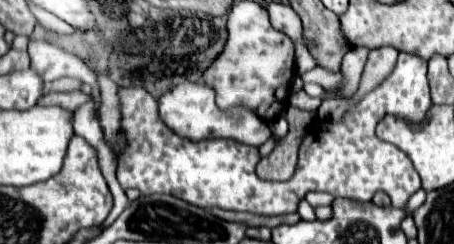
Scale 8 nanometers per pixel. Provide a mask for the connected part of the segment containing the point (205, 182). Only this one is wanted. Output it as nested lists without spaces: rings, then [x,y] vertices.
[[[400,54],[394,72],[368,96],[364,96],[340,124],[334,122],[320,122],[320,126],[314,126],[310,134],[304,136],[302,146],[299,148],[299,160],[295,174],[288,182],[264,182],[256,176],[254,168],[260,160],[258,148],[240,144],[232,138],[206,138],[206,140],[188,140],[174,134],[166,124],[158,118],[158,106],[156,98],[152,98],[142,88],[120,88],[120,114],[122,114],[122,136],[126,140],[126,146],[120,150],[118,160],[118,182],[124,190],[138,188],[144,196],[146,194],[174,194],[176,198],[182,198],[184,202],[190,202],[198,208],[222,208],[222,210],[234,210],[234,212],[252,212],[260,216],[278,216],[278,214],[290,214],[296,212],[298,202],[306,196],[306,192],[328,192],[332,196],[342,198],[354,198],[360,202],[372,200],[374,192],[384,190],[392,198],[392,206],[404,208],[408,198],[420,190],[420,176],[414,170],[410,158],[398,150],[396,146],[386,144],[376,136],[376,124],[386,114],[400,114],[400,118],[406,118],[410,122],[422,122],[426,116],[426,110],[430,108],[430,86],[426,78],[426,66],[428,62],[418,58],[416,54]]]

